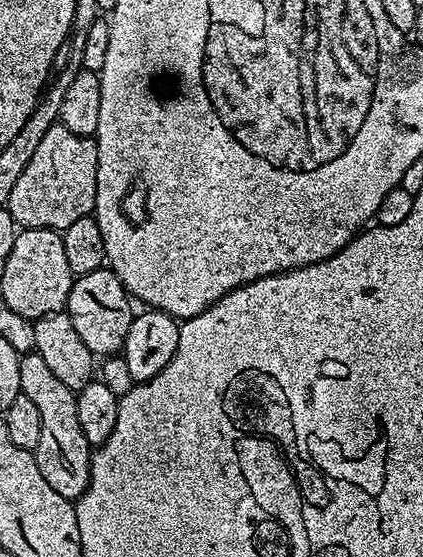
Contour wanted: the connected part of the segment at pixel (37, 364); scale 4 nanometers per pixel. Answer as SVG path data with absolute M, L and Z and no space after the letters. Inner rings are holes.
M35 352L21 355L19 368L21 392L39 407L39 444L33 451L33 458L39 464L39 472L47 479L47 484L59 492L59 496L76 500L89 487L91 476L91 447L83 428L79 428L79 412L75 412L77 395L67 384L61 383L47 368L43 356Z

